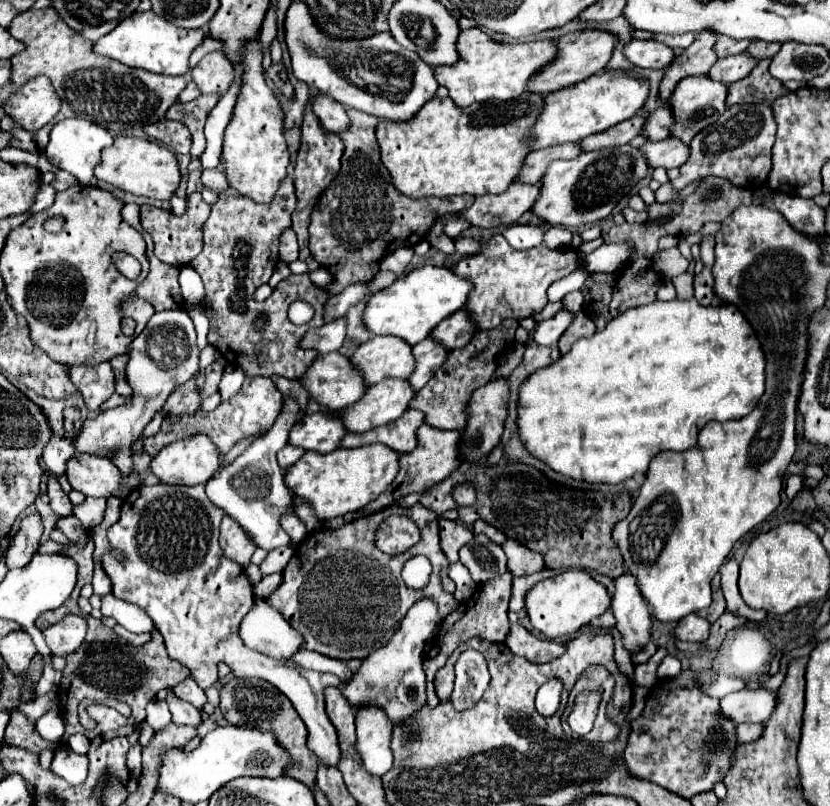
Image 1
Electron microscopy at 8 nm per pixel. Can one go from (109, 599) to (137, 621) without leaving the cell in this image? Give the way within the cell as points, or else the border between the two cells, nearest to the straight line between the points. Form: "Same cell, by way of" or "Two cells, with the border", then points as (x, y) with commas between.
Same cell, by way of (123, 613)

